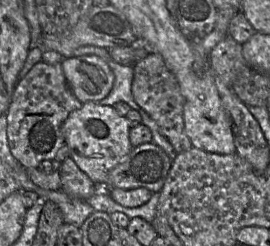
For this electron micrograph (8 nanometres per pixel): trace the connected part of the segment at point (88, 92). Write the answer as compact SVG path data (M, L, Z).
M96 55L64 58L61 65L69 88L81 103L99 102L113 88L113 71Z

